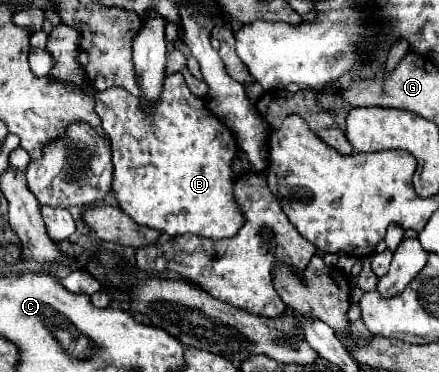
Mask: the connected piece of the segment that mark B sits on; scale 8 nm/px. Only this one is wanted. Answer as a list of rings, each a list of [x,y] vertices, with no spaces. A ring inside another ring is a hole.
[[[181,73],[167,77],[163,95],[155,107],[143,109],[139,99],[129,91],[123,91],[123,87],[111,87],[97,93],[95,99],[95,113],[113,147],[115,173],[111,191],[119,201],[119,207],[131,219],[173,237],[193,233],[207,239],[229,239],[241,229],[243,215],[235,205],[231,181],[231,161],[237,153],[237,143],[231,131],[203,105],[203,99],[189,91]]]

